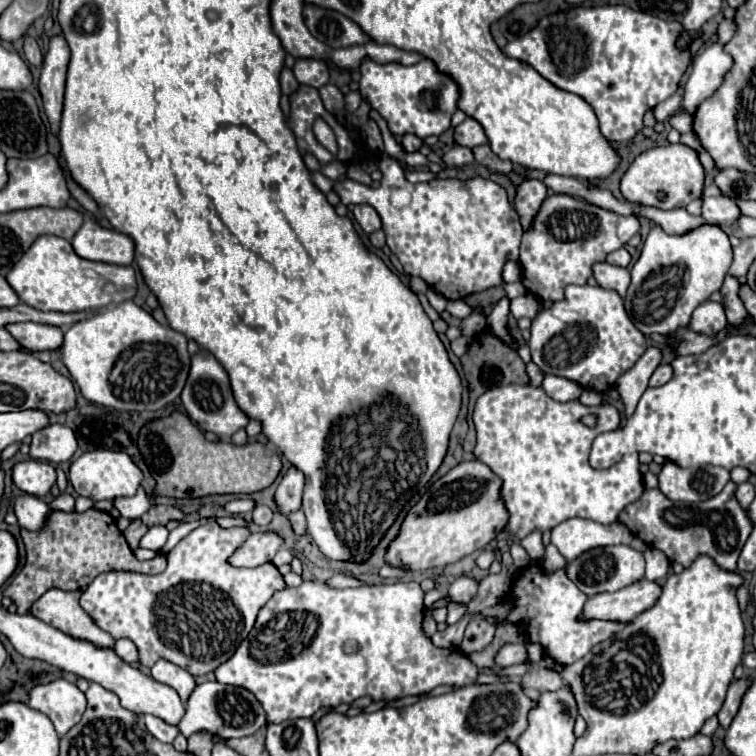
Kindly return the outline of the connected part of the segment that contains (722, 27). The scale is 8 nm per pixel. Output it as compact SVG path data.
M723 20L721 24L719 24L719 42L721 44L727 44L731 38L733 38L733 34L735 34L735 30L737 30L737 26L735 26L735 20Z

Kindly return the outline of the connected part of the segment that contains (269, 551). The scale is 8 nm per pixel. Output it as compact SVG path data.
M273 532L251 534L245 540L245 544L241 544L231 554L229 564L237 566L237 568L257 568L257 566L261 566L265 562L271 562L281 544L283 544L283 540Z

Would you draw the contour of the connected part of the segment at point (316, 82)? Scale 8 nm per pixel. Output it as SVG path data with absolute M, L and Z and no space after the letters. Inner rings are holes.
M297 58L293 66L293 74L301 84L309 84L313 88L321 88L329 80L329 66L325 60L315 58Z

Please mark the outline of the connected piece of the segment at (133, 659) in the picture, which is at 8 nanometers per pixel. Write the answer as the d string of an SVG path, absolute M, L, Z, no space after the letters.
M127 638L117 640L115 650L117 650L119 658L125 660L125 662L129 662L129 664L137 664L139 662L139 658L137 658L137 646L131 640L127 640Z

